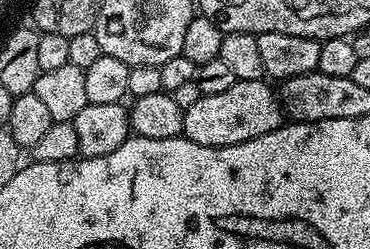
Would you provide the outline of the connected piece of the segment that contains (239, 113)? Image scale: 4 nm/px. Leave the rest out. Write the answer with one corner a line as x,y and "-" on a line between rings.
264,80
239,81
227,87
219,95
200,97
191,107
185,109
183,119
183,135
196,145
209,145
219,149
222,145
238,145
244,141
255,139
259,135
267,135
281,128
283,110
278,94

